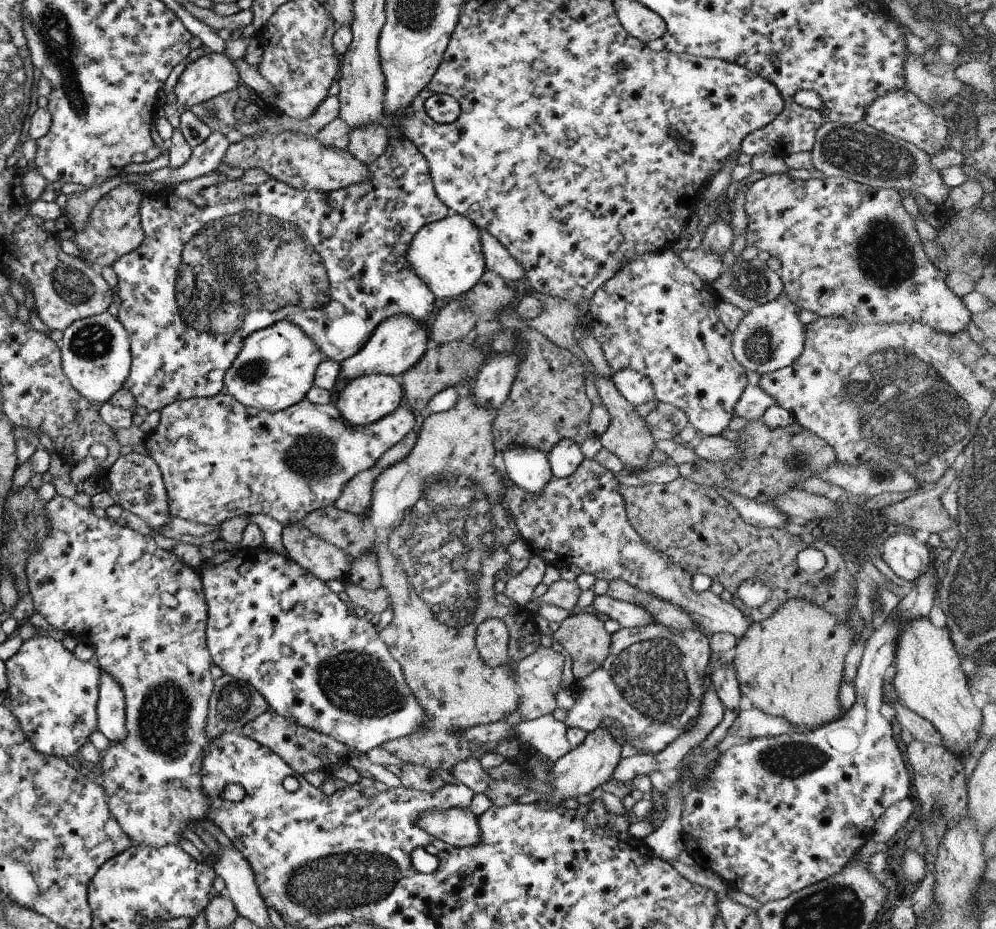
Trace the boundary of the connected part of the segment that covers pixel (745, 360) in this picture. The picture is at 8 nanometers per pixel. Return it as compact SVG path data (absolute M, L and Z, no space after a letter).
M784 294L768 303L745 311L745 316L732 332L730 351L737 364L758 375L789 366L799 356L804 343L804 324L797 320L799 309Z

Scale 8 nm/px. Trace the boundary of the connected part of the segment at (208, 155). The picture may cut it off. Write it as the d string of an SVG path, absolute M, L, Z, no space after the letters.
M210 131L209 136L205 138L201 144L191 149L190 157L183 166L172 169L167 166L162 169L147 174L122 174L117 175L112 180L125 180L128 183L138 183L140 179L151 180L153 182L162 183L166 189L178 185L183 181L191 181L192 179L205 175L207 172L213 172L220 162L229 142L225 139L225 135L219 131Z

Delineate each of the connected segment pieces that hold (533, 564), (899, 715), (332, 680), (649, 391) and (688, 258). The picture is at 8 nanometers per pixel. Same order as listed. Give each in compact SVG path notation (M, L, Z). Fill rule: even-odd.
M534 553L527 560L528 564L521 572L505 580L503 593L520 607L531 601L531 592L541 582L546 565L543 559Z
M900 703L889 706L896 712L896 722L900 724L901 728L906 728L915 741L943 746L940 732L935 730L935 727L928 720L922 719Z
M264 545L258 549L246 548L233 554L228 558L227 562L205 565L203 570L198 573L206 602L207 616L204 631L206 647L212 664L220 668L223 673L230 674L234 679L247 681L253 688L256 688L257 692L265 699L269 709L298 725L313 729L320 734L326 734L336 741L342 742L349 749L359 752L359 754L364 754L367 750L375 748L375 746L380 747L383 743L386 744L387 741L406 737L424 728L424 710L414 694L409 690L399 663L391 658L374 625L364 617L349 615L345 603L322 580L299 566L287 554L275 553Z
M620 368L611 374L611 380L619 394L634 407L655 399L651 381L632 368Z
M700 246L693 251L683 249L677 255L681 262L699 277L700 281L708 283L709 286L720 277L721 271L724 270L722 256L708 253Z

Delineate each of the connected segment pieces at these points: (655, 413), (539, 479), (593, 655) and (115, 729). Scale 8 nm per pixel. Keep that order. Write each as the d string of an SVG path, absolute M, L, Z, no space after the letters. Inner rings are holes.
M658 401L644 421L650 426L650 433L655 441L677 439L678 432L689 426L687 417L681 409L661 401Z
M511 445L498 459L510 482L533 494L539 494L552 475L546 454L530 446Z
M594 612L571 613L551 634L570 655L575 682L589 676L608 655L610 636Z
M103 671L98 674L96 728L108 741L120 741L126 735L124 694L116 680Z

